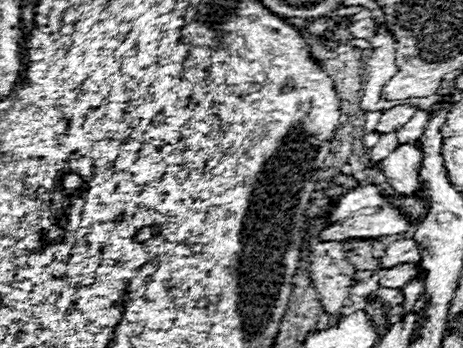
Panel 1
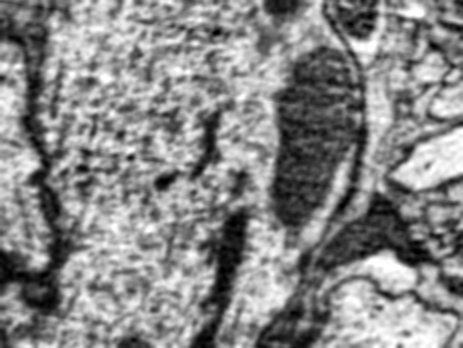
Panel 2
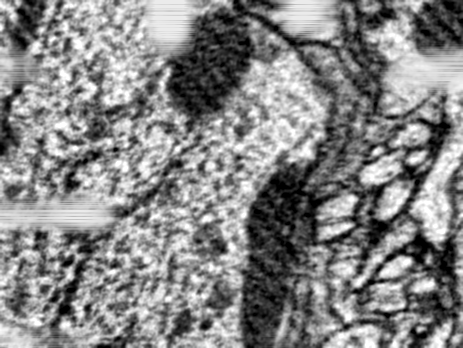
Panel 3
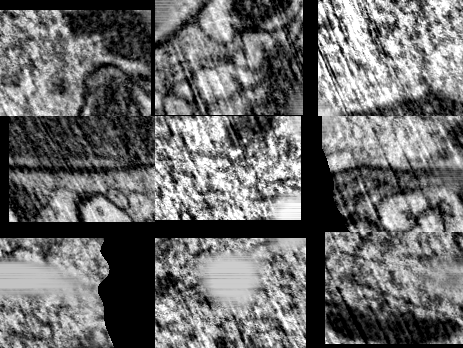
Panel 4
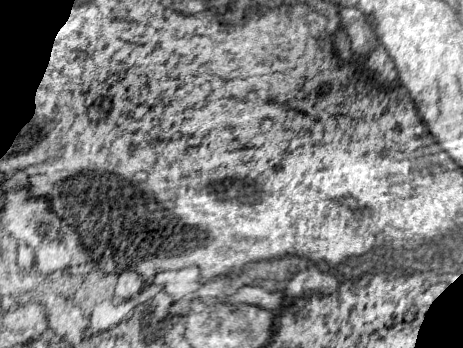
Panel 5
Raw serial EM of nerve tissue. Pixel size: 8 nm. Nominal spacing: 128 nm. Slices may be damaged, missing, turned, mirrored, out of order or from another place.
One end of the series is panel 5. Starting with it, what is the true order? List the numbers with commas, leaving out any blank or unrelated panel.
5, 2, 4, 1, 3

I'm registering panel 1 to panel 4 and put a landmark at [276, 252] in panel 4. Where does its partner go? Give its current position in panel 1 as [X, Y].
[77, 64]

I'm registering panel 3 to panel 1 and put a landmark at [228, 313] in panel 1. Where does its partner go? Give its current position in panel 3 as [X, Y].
[239, 302]

